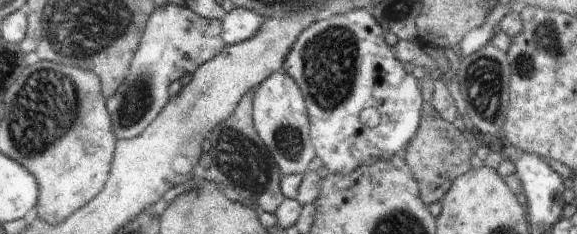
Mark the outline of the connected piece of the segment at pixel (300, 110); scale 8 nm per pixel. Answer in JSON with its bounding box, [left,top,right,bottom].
[251,69,315,174]

